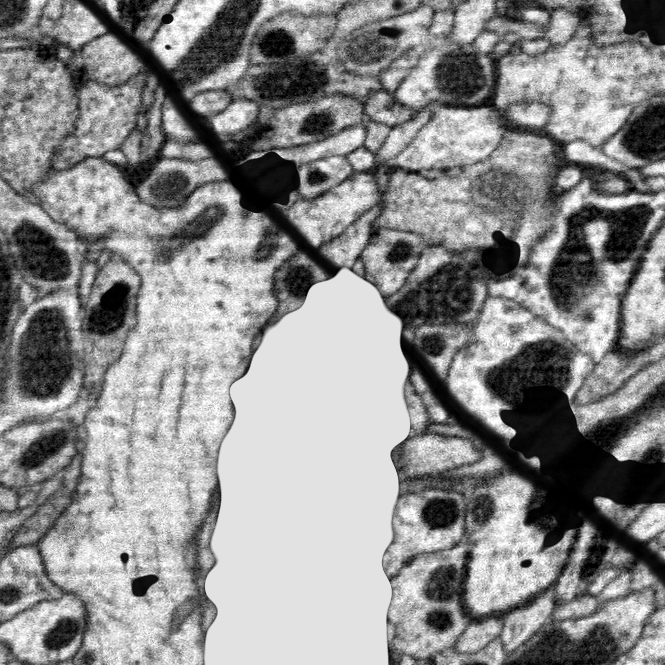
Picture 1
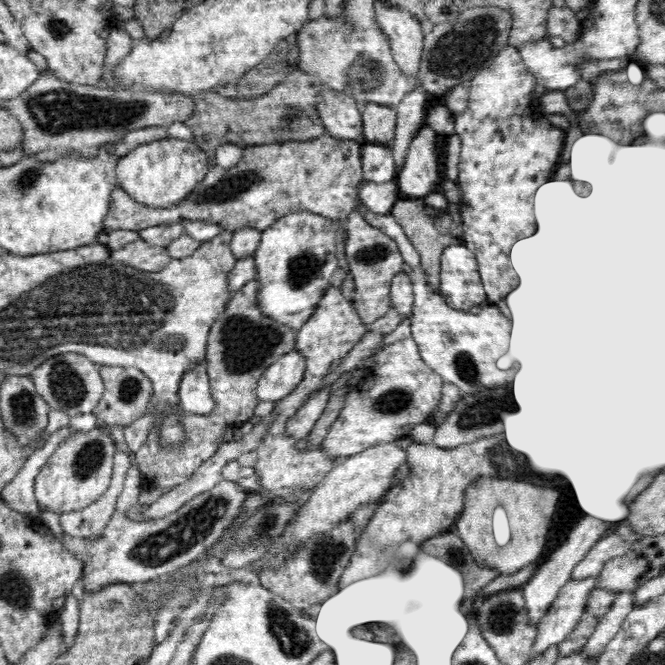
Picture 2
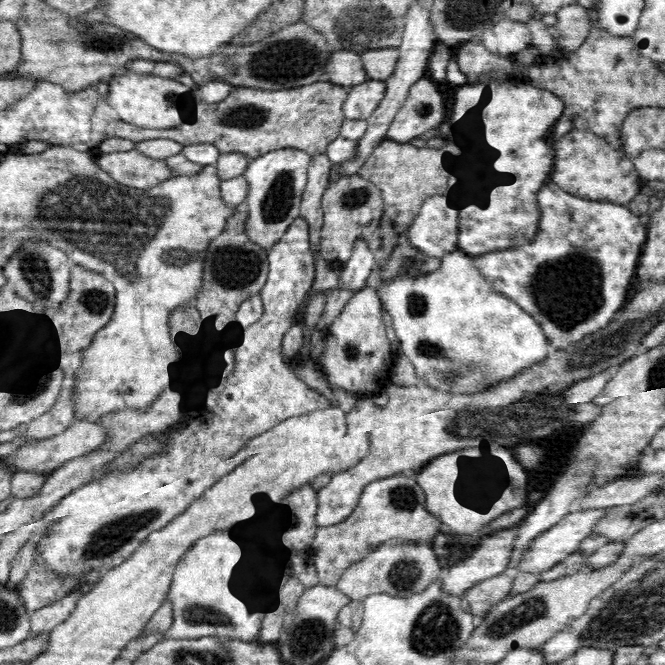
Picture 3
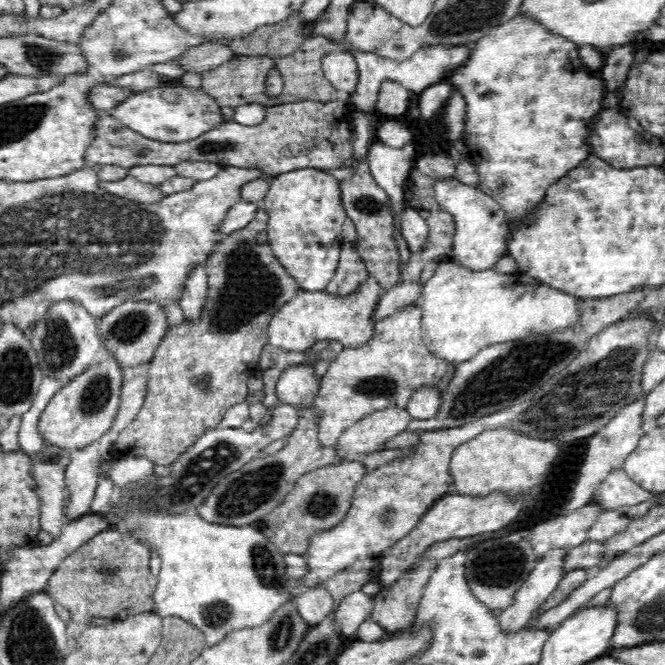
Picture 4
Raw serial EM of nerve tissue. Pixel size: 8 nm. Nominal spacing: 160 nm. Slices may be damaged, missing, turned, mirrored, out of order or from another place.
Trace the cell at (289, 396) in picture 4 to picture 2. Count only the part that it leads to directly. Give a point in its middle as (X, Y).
(305, 420)

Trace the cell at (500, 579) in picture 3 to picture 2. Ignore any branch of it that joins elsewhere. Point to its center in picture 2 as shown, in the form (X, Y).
(504, 621)

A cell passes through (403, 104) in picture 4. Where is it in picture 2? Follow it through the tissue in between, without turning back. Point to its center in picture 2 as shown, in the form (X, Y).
(379, 125)

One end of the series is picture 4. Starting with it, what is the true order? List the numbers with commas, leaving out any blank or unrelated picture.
4, 2, 3, 1

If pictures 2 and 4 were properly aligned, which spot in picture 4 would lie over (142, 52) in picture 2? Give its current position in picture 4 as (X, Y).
(161, 16)

